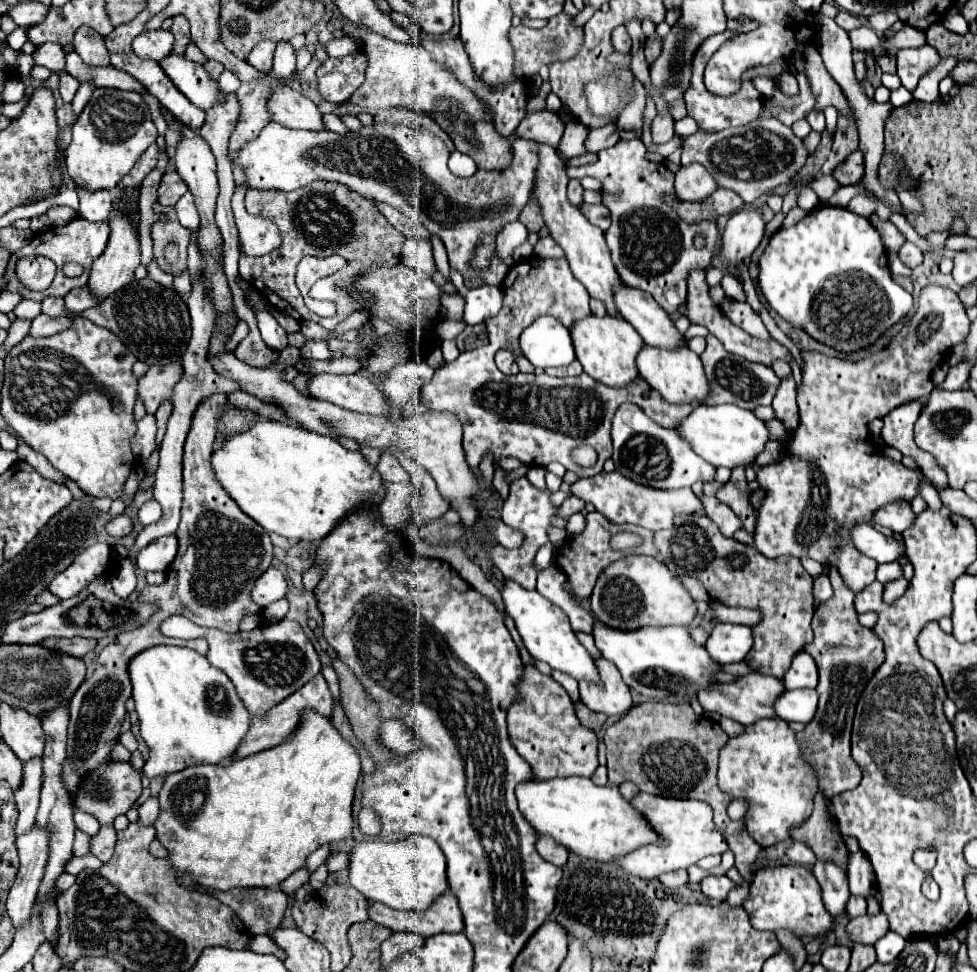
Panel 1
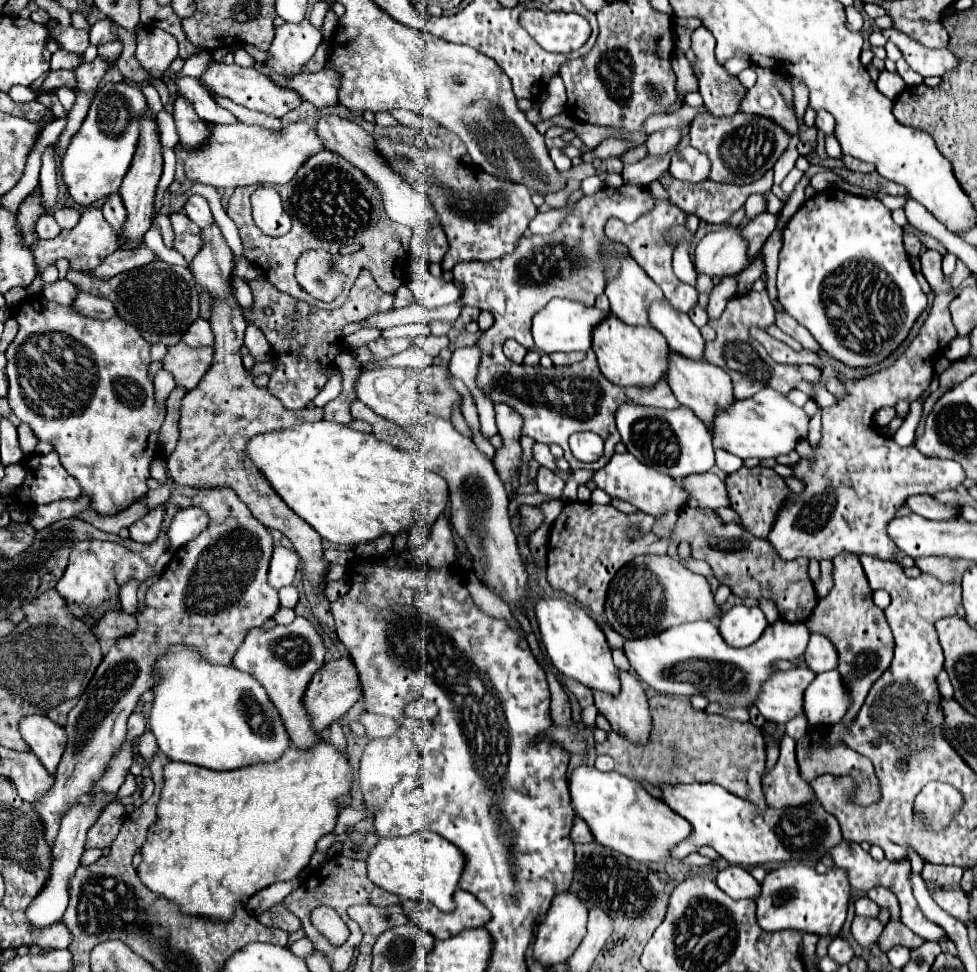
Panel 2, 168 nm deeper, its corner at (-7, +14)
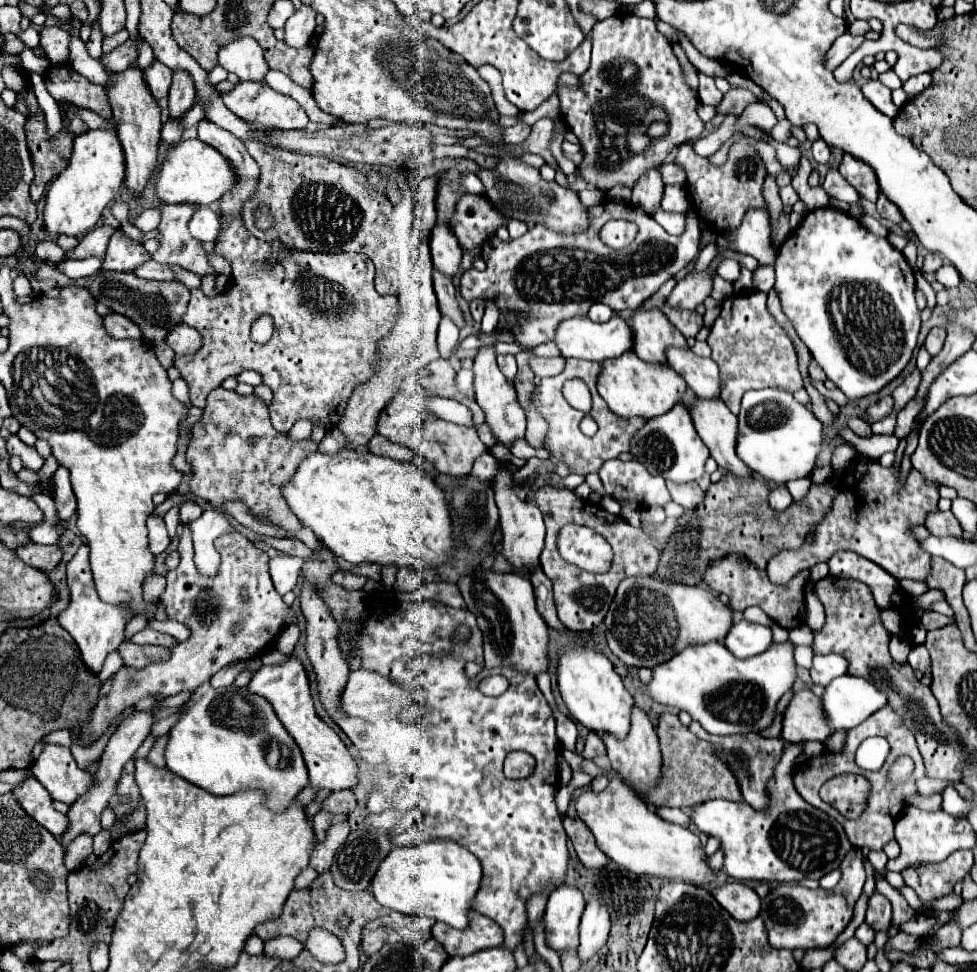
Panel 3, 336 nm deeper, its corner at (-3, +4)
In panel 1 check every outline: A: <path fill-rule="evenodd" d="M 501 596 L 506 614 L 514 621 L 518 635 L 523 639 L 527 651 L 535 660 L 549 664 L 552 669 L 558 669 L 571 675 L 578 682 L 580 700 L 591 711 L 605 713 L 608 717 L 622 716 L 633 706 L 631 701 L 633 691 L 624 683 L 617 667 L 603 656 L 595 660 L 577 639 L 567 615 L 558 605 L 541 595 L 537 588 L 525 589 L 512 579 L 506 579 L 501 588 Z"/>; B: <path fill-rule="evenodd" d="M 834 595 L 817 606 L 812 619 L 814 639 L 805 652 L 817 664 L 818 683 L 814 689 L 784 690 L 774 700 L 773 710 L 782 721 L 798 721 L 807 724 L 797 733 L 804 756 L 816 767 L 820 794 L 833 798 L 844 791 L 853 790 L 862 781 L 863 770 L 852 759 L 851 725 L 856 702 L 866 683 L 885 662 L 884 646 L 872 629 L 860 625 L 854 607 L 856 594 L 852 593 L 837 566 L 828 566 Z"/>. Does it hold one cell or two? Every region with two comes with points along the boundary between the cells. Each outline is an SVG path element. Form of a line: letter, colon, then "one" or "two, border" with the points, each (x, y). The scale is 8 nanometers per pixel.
A: two, border (594, 660), (598, 680), (581, 679), (578, 682)
B: two, border (815, 688), (817, 704), (812, 719), (807, 724)

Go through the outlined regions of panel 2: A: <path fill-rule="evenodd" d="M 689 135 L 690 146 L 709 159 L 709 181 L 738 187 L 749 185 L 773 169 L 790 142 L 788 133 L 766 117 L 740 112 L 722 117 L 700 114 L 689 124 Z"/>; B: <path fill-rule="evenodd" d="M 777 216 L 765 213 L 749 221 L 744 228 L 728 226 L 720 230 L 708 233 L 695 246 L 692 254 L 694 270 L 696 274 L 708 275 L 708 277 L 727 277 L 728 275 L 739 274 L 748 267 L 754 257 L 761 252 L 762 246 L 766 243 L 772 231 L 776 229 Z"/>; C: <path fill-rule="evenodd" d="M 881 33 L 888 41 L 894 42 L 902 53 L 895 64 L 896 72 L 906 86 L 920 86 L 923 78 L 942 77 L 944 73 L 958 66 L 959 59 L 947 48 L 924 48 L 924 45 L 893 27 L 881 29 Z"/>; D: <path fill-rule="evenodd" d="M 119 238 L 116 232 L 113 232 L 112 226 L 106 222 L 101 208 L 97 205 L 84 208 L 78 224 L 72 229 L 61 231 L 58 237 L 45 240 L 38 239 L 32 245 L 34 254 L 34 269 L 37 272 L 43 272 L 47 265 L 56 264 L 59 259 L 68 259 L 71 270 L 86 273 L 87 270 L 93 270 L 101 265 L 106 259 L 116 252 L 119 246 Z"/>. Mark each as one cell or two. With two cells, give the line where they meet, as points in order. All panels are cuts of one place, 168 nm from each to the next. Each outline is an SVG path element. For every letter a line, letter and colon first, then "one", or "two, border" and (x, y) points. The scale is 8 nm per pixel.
A: one
B: two, border (740, 229), (741, 236), (747, 245), (745, 255), (748, 262)
C: two, border (903, 55), (907, 64), (922, 78)
D: one

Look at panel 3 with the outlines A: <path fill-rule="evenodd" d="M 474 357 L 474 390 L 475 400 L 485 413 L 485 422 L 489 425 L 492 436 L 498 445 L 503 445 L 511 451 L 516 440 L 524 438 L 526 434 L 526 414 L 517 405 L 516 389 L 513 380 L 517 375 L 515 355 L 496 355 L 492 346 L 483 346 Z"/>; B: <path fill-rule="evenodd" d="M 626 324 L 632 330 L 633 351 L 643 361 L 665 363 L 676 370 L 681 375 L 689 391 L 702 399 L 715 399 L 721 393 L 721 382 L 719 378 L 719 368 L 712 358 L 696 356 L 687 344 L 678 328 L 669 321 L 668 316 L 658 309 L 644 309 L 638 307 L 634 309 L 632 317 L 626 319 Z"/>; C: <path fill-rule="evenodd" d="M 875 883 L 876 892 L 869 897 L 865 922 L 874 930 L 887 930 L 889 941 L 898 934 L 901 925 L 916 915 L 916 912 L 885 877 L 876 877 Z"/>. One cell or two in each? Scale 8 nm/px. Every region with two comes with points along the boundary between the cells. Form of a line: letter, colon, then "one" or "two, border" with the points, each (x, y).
A: two, border (497, 356), (496, 364), (498, 369), (512, 382)
B: two, border (688, 348), (670, 345), (665, 350), (667, 361)
C: two, border (876, 892), (882, 894), (890, 902), (890, 926), (887, 931)

